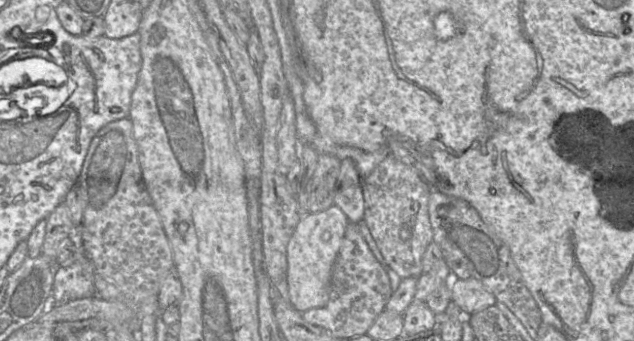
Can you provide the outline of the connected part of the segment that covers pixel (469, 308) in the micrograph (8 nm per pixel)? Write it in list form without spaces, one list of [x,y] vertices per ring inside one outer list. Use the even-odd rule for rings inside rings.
[[[471,276],[465,280],[453,279],[451,293],[452,302],[468,314],[481,311],[497,302],[495,296]]]

